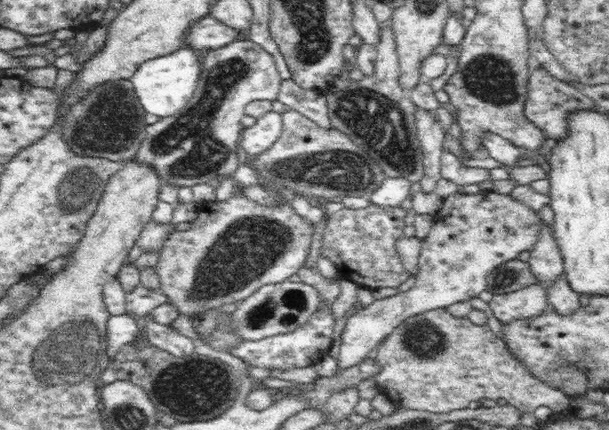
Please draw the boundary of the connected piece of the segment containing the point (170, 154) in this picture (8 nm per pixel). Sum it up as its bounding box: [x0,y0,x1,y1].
[136,37,281,186]

